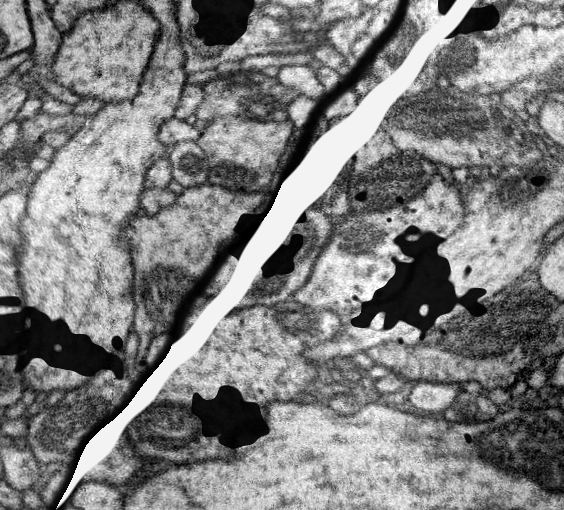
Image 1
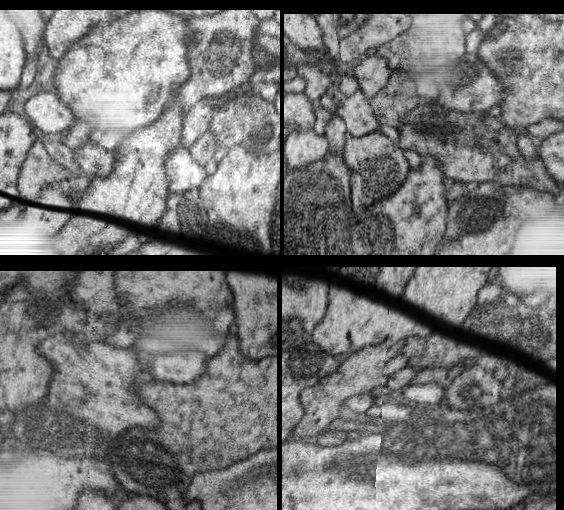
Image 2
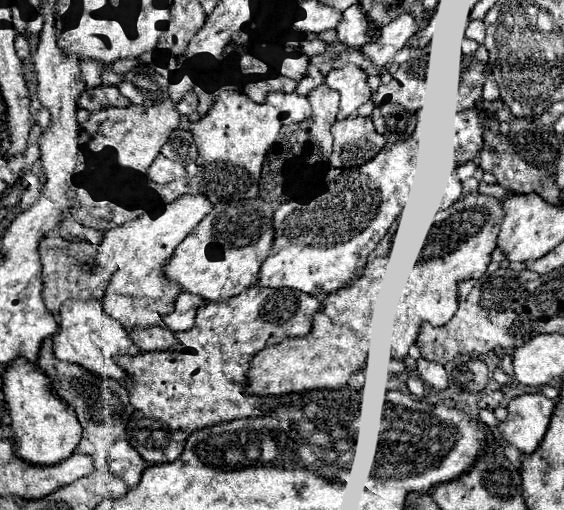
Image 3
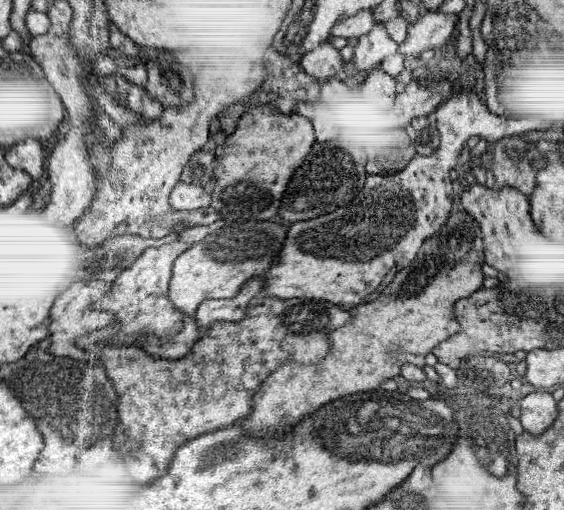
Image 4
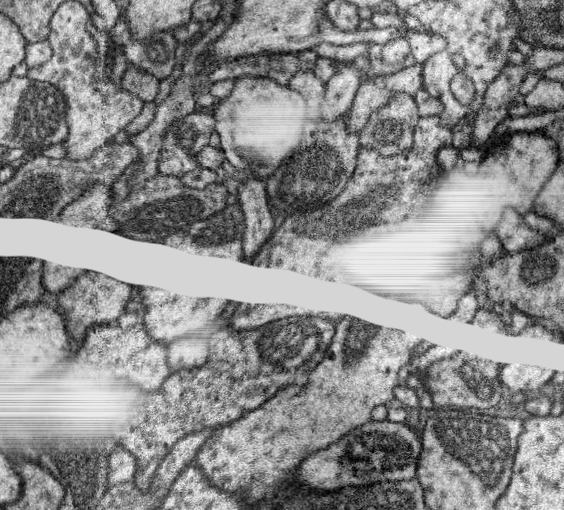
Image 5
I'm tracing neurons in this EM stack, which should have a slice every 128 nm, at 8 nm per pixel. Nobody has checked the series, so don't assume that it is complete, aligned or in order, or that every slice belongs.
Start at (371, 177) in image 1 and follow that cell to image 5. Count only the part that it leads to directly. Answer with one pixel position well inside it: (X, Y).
(392, 129)

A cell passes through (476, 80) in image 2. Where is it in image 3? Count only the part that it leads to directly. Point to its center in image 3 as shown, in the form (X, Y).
(420, 82)

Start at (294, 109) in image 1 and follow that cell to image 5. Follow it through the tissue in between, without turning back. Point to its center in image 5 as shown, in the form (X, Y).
(307, 84)

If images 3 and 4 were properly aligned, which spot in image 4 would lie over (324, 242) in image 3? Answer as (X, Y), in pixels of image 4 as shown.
(360, 256)

